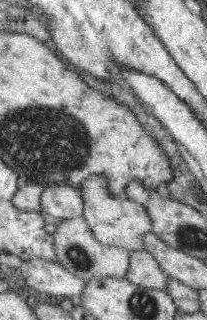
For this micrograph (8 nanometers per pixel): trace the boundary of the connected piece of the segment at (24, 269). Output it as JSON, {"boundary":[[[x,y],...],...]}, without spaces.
{"boundary":[[[34,257],[23,260],[18,269],[18,282],[32,286],[37,295],[71,298],[82,292],[84,280],[72,274],[59,262]]]}

